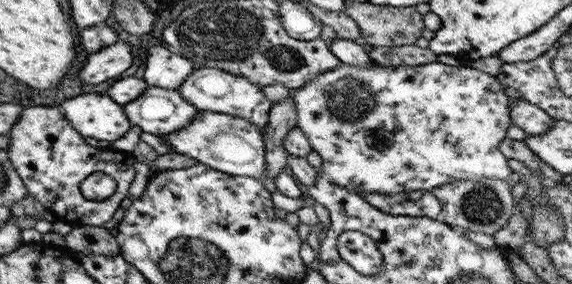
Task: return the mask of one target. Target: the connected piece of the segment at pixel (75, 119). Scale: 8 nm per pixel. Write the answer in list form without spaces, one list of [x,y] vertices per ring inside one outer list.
[[[85,93],[62,101],[58,106],[74,131],[84,137],[113,142],[131,125],[121,105],[105,93]]]

